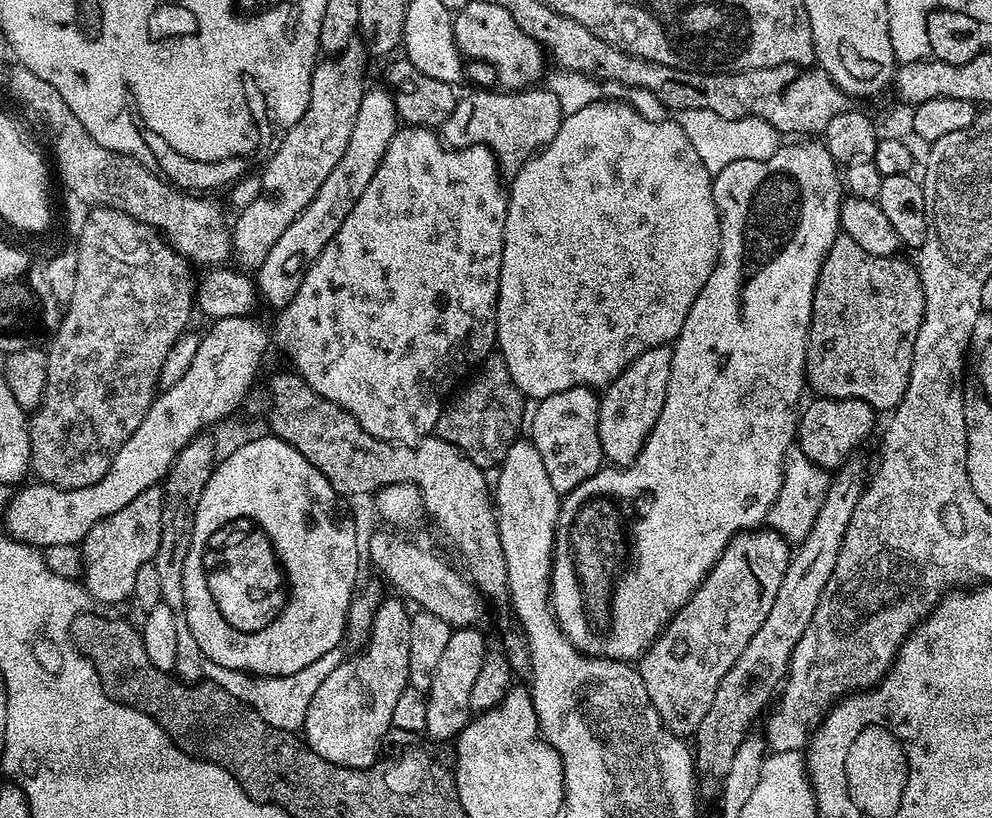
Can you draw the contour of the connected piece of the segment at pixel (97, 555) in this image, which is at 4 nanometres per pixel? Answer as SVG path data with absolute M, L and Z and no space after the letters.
M159 487L151 488L138 494L130 506L122 506L118 514L102 518L102 522L84 535L82 583L95 603L97 600L100 604L120 604L131 597L138 570L153 563L158 554L158 544L162 538L163 505L163 491Z

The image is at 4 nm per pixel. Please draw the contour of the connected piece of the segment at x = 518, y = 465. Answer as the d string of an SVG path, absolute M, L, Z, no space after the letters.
M517 438L516 441L510 446L510 450L504 455L503 463L499 465L498 473L500 472L500 477L497 478L496 484L494 480L494 505L497 529L500 531L500 538L502 544L502 554L505 556L505 562L552 562L552 547L556 544L556 523L558 522L558 510L560 509L560 501L562 499L561 493L554 490L554 485L550 483L550 478L546 478L546 466L542 466L542 454L538 454L535 444L532 443L531 439L528 438Z

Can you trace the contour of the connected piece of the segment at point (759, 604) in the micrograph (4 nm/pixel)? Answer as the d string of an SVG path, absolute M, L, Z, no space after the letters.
M771 530L740 532L726 546L716 567L701 582L700 589L692 595L692 601L682 611L676 613L672 623L640 657L638 671L640 677L644 679L646 694L654 710L660 715L660 721L676 736L691 737L698 730L702 718L706 718L714 702L714 694L718 694L718 682L726 678L726 670L730 670L730 666L738 662L750 638L758 634L758 626L766 622L770 606L774 606L778 586L782 586L782 574L786 574L789 559L790 545L778 533Z

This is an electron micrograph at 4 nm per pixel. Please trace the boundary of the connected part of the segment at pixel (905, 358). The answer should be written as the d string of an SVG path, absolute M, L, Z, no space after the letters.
M836 237L834 246L822 262L812 303L812 321L808 331L806 384L817 397L829 400L854 398L866 402L877 413L888 414L898 407L906 394L906 386L914 358L914 338L924 321L924 291L915 263L907 264L899 255L866 254L854 238Z

